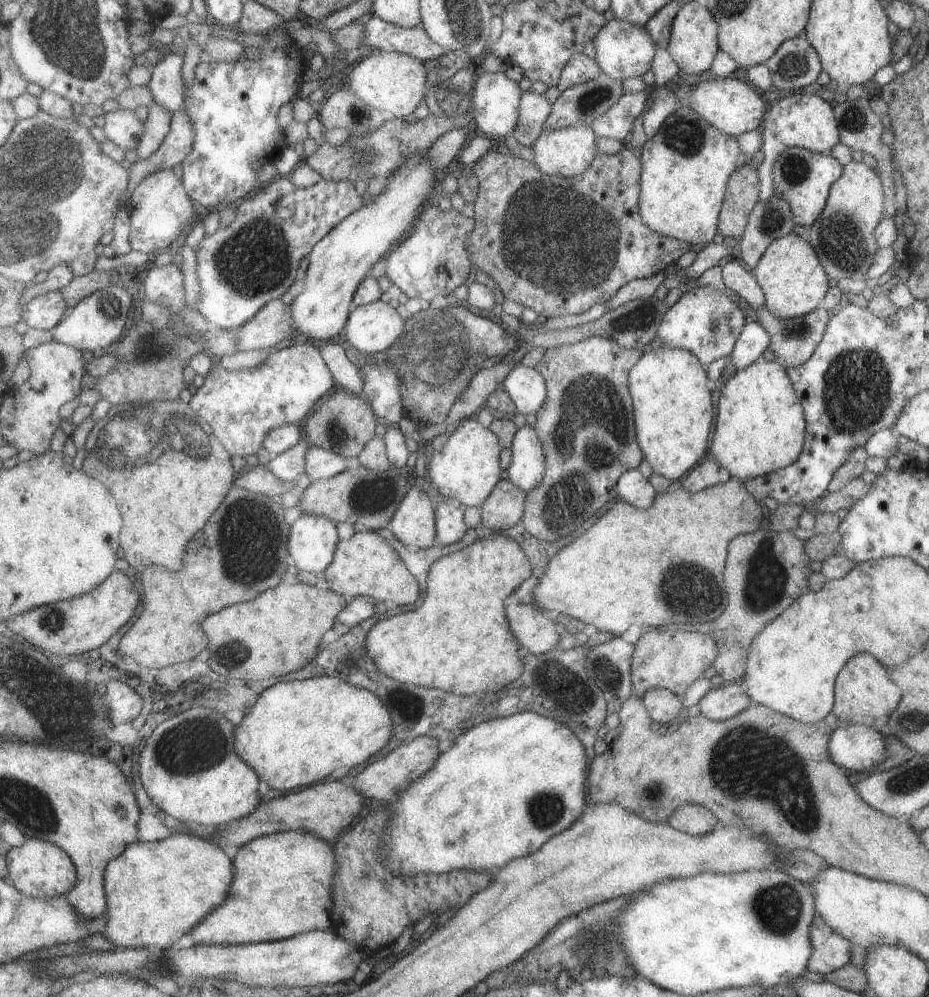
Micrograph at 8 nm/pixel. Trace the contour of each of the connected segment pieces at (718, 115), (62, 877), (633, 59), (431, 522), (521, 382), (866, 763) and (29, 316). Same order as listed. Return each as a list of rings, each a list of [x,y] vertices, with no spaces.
[[[739,74],[694,84],[691,86],[689,96],[684,103],[695,114],[699,114],[701,120],[705,120],[713,128],[717,128],[717,131],[731,137],[756,130],[767,110],[763,100],[761,100],[760,92],[747,86]]]
[[[27,837],[19,848],[9,848],[7,851],[8,879],[13,882],[17,889],[25,895],[55,898],[67,895],[77,885],[77,868],[72,857],[63,849],[52,844],[43,842],[36,837]]]
[[[612,19],[597,32],[592,41],[595,48],[595,59],[602,74],[616,80],[624,80],[628,77],[642,76],[650,70],[653,54],[657,50],[657,44],[649,38],[649,32],[644,26],[635,26],[625,20]]]
[[[412,486],[401,502],[396,516],[393,516],[390,529],[410,549],[423,550],[436,547],[436,508],[423,488]]]
[[[520,364],[509,372],[504,390],[517,404],[518,413],[536,414],[547,400],[548,384],[538,368]]]
[[[837,724],[829,734],[827,752],[831,762],[848,773],[875,770],[887,756],[885,740],[878,730],[859,724]]]
[[[61,291],[35,296],[23,310],[23,321],[28,328],[39,331],[52,331],[70,312],[67,300]]]

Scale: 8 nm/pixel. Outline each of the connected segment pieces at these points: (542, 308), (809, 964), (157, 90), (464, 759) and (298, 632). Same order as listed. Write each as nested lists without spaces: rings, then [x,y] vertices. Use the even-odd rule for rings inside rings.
[[[494,149],[485,154],[484,157],[479,158],[471,171],[480,181],[479,197],[474,203],[476,228],[467,238],[467,250],[471,252],[473,266],[488,274],[491,283],[499,286],[506,299],[516,301],[523,307],[532,309],[541,319],[579,315],[588,311],[594,304],[613,301],[616,293],[625,284],[633,280],[649,278],[657,272],[663,272],[663,269],[669,264],[675,264],[680,256],[692,249],[688,243],[679,242],[679,240],[653,232],[641,220],[639,212],[640,159],[631,150],[621,149],[611,156],[603,153],[597,154],[596,159],[593,160],[592,164],[589,164],[589,168],[583,174],[577,174],[573,177],[544,174],[534,161],[520,160],[511,154],[503,155]]]
[[[814,916],[807,932],[811,954],[805,962],[806,971],[823,975],[849,963],[849,948],[852,945],[845,938],[831,932],[831,928],[819,920],[819,916]]]
[[[183,50],[169,54],[153,67],[153,77],[149,84],[155,103],[161,104],[169,112],[177,114],[186,108],[185,80],[183,80]]]
[[[532,711],[481,722],[479,726],[467,730],[457,740],[453,740],[453,747],[439,756],[433,770],[429,770],[417,782],[413,782],[413,786],[407,792],[403,792],[399,802],[391,802],[393,818],[389,822],[389,830],[387,830],[385,840],[383,840],[383,848],[379,850],[379,860],[385,862],[385,868],[389,872],[399,874],[399,876],[411,876],[411,874],[419,874],[419,872],[423,872],[423,874],[449,874],[449,872],[457,870],[496,872],[503,869],[510,861],[535,854],[550,839],[553,839],[553,836],[569,830],[581,818],[581,812],[585,808],[583,786],[585,786],[585,780],[588,780],[587,756],[585,756],[583,746],[577,734],[567,724],[561,724],[553,718],[541,716],[541,714]]]
[[[297,582],[281,584],[253,602],[229,606],[201,624],[209,638],[209,666],[233,682],[269,680],[298,672],[320,654],[325,632],[335,626],[348,602],[330,588],[319,590],[315,585]]]

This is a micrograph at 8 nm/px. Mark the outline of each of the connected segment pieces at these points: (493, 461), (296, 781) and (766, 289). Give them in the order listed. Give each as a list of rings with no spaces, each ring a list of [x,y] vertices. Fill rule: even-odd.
[[[475,416],[465,420],[445,439],[441,450],[430,451],[425,478],[433,482],[433,486],[437,486],[437,490],[449,502],[459,502],[465,507],[481,507],[489,496],[492,496],[493,490],[501,481],[503,448],[499,436],[491,428],[485,428]]]
[[[338,677],[281,682],[267,688],[256,702],[255,710],[235,726],[235,750],[269,785],[273,794],[316,784],[329,778],[335,770],[344,771],[367,762],[391,742],[395,732],[391,714],[377,694],[356,688]]]
[[[793,233],[773,240],[752,273],[765,297],[766,310],[779,320],[804,316],[820,308],[829,287],[827,274],[813,248],[807,244],[807,239]]]

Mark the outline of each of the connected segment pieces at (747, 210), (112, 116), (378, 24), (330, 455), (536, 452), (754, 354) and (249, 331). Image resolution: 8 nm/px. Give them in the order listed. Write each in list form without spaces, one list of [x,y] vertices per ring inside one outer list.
[[[749,164],[737,168],[725,186],[721,202],[717,233],[723,237],[739,239],[743,234],[753,206],[757,203],[758,172]]]
[[[117,109],[104,115],[104,134],[113,144],[126,150],[137,149],[145,135],[145,122],[131,110]]]
[[[374,14],[365,24],[365,38],[367,40],[362,46],[367,46],[373,51],[401,52],[423,62],[447,56],[451,52],[449,48],[436,44],[424,25],[404,28],[386,22]]]
[[[311,445],[307,452],[305,473],[313,480],[329,479],[350,468],[345,456]]]
[[[520,428],[510,450],[512,461],[507,469],[508,479],[527,493],[540,488],[545,477],[547,458],[536,428]]]
[[[747,322],[737,336],[733,351],[729,356],[729,363],[735,370],[745,369],[755,362],[769,345],[769,336],[759,322]]]
[[[286,297],[273,300],[253,316],[247,324],[235,328],[239,353],[275,347],[285,338],[295,335],[291,302]]]

